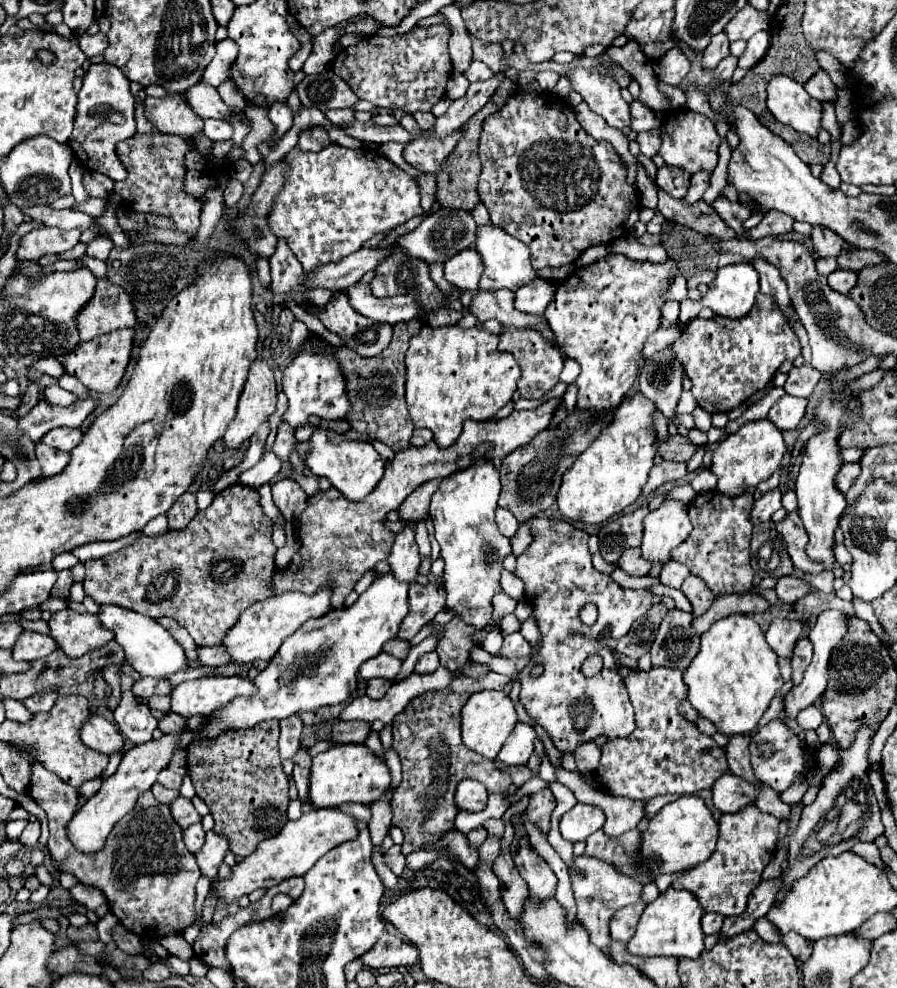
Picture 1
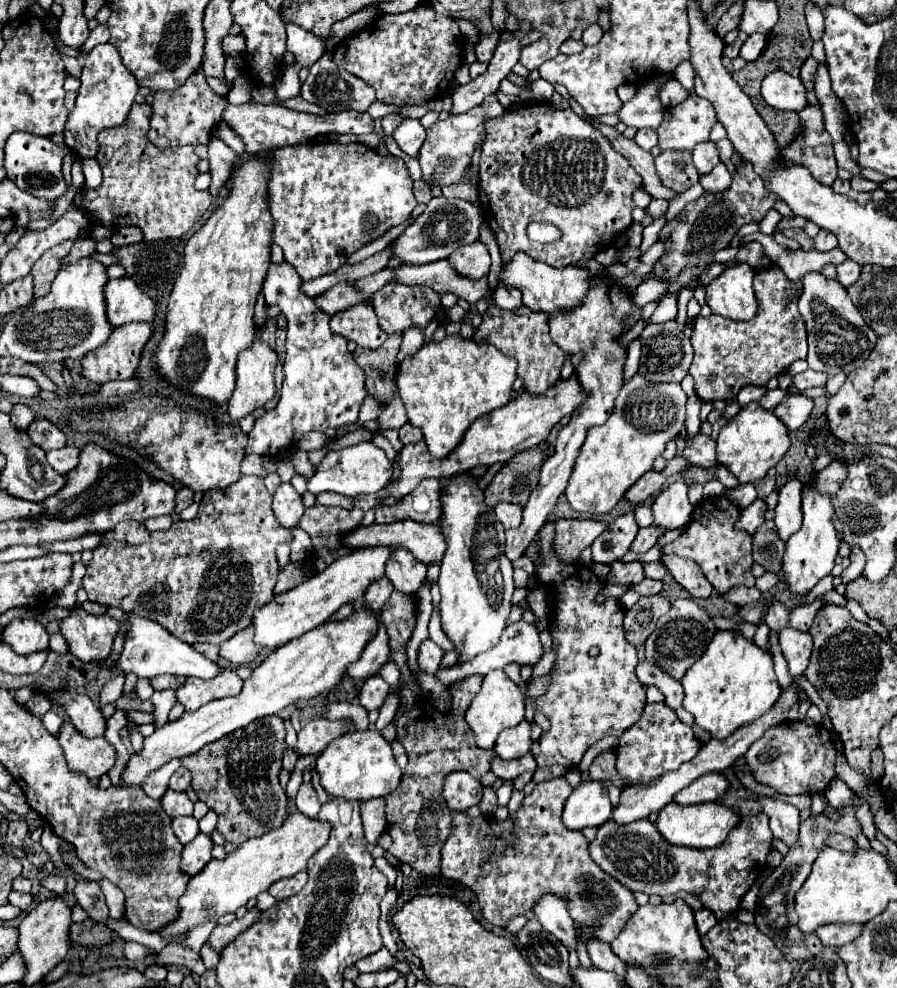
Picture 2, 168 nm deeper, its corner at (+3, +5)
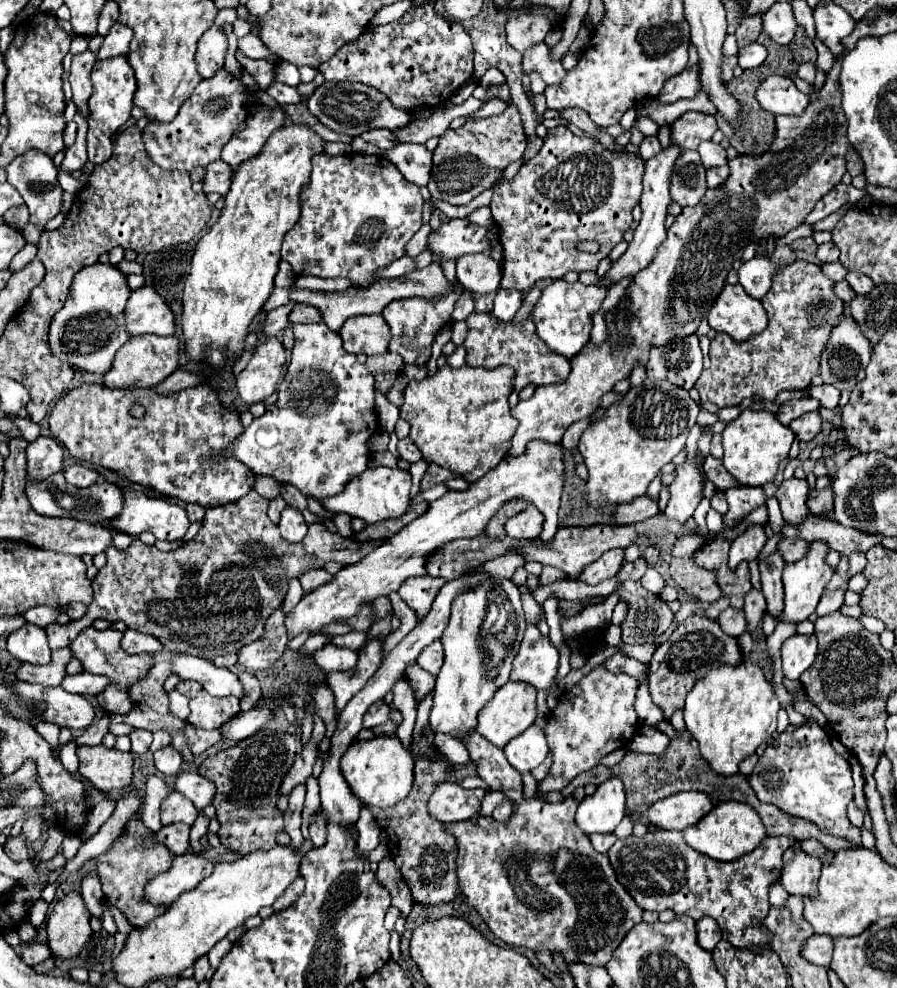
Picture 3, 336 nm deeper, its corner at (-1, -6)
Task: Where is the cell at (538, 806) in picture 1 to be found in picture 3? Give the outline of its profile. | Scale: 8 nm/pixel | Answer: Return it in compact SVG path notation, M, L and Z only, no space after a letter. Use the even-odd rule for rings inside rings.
M475 731L461 741L467 747L471 759L477 763L479 777L489 785L489 789L503 791L507 799L517 803L517 809L507 823L499 823L481 815L473 815L471 819L459 823L445 823L445 831L457 839L457 875L461 893L477 909L493 935L507 945L527 947L531 951L541 947L547 947L549 951L559 949L567 963L605 965L627 931L641 921L643 909L617 881L607 855L597 853L589 843L589 837L575 825L575 811L579 805L577 799L573 795L559 803L545 803L539 797L525 799L521 773L507 763L503 749L491 745Z

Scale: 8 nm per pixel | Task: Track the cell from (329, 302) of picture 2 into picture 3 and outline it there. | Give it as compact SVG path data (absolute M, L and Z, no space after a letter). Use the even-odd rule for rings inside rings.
M295 305L291 315L289 315L289 323L321 323L323 315L319 315L319 311L315 311L315 307L311 305Z

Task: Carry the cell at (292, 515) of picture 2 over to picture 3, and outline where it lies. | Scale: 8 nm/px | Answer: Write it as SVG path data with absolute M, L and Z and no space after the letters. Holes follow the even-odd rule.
M285 507L281 521L279 521L279 531L285 541L299 543L307 533L307 523L305 523L301 511L295 507Z

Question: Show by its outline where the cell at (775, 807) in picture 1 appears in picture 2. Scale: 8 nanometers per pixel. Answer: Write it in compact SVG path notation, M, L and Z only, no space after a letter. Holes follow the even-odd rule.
M763 796L759 802L763 806L763 812L769 816L773 836L793 848L799 842L799 810L787 802L767 796Z

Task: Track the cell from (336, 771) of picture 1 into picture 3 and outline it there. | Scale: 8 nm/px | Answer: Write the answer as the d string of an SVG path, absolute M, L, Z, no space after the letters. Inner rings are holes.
M379 735L369 741L355 741L341 757L341 773L363 805L387 809L409 795L413 785L413 757L395 735Z

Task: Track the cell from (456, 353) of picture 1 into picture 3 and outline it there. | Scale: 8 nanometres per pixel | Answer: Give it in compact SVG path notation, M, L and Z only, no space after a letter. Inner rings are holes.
M443 365L435 375L429 375L423 381L409 381L403 395L401 417L409 421L409 437L423 453L423 459L461 475L469 483L481 479L491 467L497 467L505 457L509 439L517 427L507 403L511 379L515 379L511 367L483 369Z

